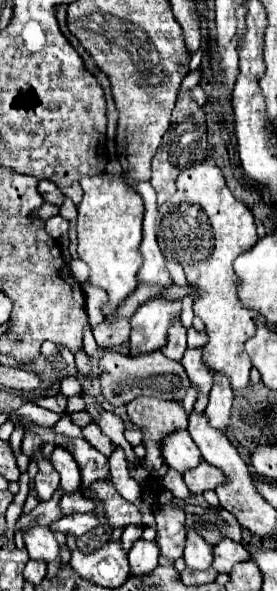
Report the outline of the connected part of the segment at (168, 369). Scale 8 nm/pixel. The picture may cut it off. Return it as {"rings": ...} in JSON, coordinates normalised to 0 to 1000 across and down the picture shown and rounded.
{"rings":[[[574,592],[538,596],[523,602],[487,602],[487,606],[480,602],[437,602],[422,596],[379,596],[357,606],[350,629],[365,640],[372,670],[386,673],[386,680],[401,680],[415,687],[458,684],[466,677],[480,677],[495,670],[560,670],[581,677],[661,680],[661,673],[690,653],[653,613],[596,606]]]}

